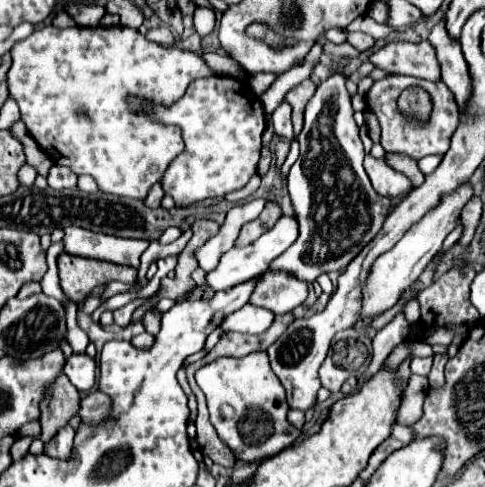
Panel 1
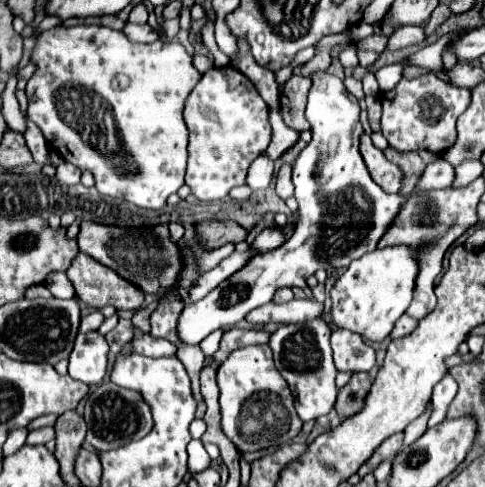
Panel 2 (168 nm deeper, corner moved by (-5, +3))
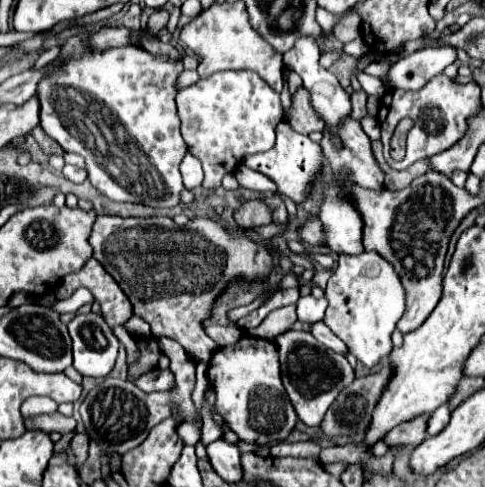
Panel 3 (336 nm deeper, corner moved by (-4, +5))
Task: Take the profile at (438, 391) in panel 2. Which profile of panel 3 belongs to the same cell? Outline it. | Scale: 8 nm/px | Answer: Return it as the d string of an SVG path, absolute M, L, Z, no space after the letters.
M448 404L440 406L438 410L434 410L434 412L430 414L430 420L428 420L428 436L436 436L436 434L440 434L440 432L448 426L448 418L450 418Z

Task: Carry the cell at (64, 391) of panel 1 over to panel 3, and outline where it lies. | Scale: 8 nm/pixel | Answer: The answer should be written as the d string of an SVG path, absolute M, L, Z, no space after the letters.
M74 434L70 442L70 450L76 456L76 468L82 468L86 456L88 456L88 436L86 434Z

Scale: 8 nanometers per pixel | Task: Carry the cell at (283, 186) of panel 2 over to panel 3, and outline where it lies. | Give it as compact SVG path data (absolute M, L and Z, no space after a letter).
M310 218L308 224L300 230L302 242L312 246L322 246L322 222L318 218Z

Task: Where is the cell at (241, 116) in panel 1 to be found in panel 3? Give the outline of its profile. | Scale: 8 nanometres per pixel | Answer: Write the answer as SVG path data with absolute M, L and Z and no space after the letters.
M250 70L238 72L216 72L210 78L198 80L196 84L184 88L176 96L178 116L182 120L182 138L188 144L188 150L202 162L204 168L204 188L218 188L224 174L232 174L246 154L258 154L262 150L270 150L274 146L274 130L284 116L284 108L280 102L280 94L276 94L262 78Z

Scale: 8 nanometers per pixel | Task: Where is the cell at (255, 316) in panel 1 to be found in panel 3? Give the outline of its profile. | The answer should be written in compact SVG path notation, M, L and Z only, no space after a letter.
M302 296L298 300L298 320L312 324L324 318L324 312L328 308L326 298L314 298L314 296Z

